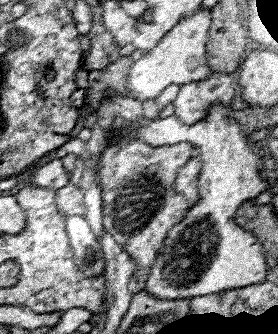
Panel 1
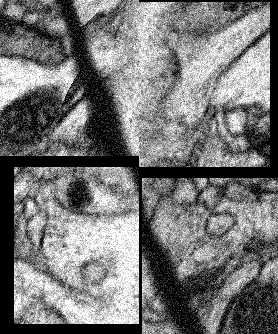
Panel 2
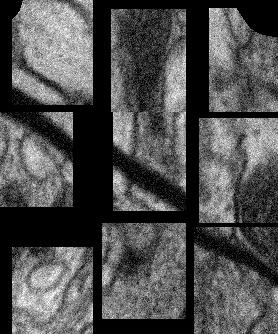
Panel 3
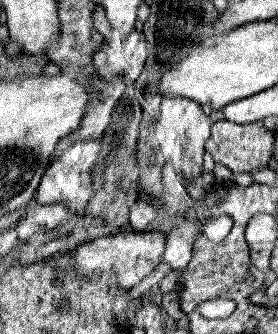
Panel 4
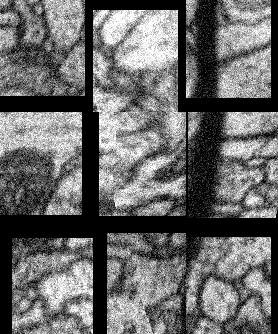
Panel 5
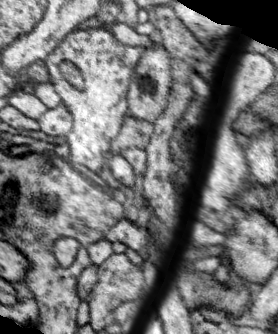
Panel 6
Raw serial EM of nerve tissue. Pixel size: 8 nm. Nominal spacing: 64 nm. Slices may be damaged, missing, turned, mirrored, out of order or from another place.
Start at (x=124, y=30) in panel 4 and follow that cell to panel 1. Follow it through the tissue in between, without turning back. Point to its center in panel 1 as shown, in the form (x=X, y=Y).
(x=261, y=76)

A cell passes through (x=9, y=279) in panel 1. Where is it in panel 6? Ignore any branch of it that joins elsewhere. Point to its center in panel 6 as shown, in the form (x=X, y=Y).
(x=69, y=72)

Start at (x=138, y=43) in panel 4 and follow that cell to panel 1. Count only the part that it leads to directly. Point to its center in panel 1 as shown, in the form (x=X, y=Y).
(x=189, y=105)

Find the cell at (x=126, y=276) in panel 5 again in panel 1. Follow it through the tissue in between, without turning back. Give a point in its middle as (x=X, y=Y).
(x=68, y=199)

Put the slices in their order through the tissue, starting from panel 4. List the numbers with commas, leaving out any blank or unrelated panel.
4, 3, 5, 6, 2, 1

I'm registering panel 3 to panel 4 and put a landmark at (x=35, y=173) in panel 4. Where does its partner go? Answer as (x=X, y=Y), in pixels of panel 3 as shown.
(x=242, y=211)

